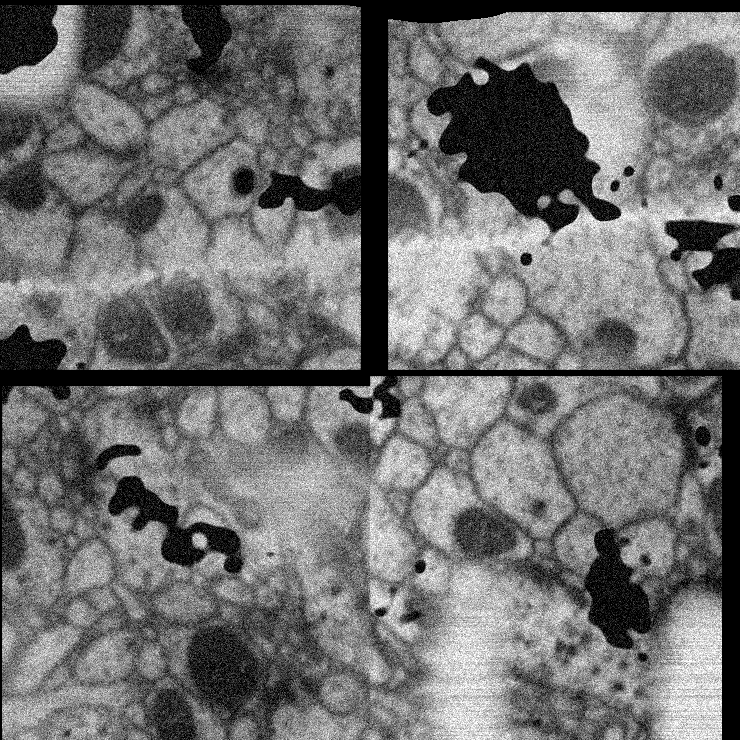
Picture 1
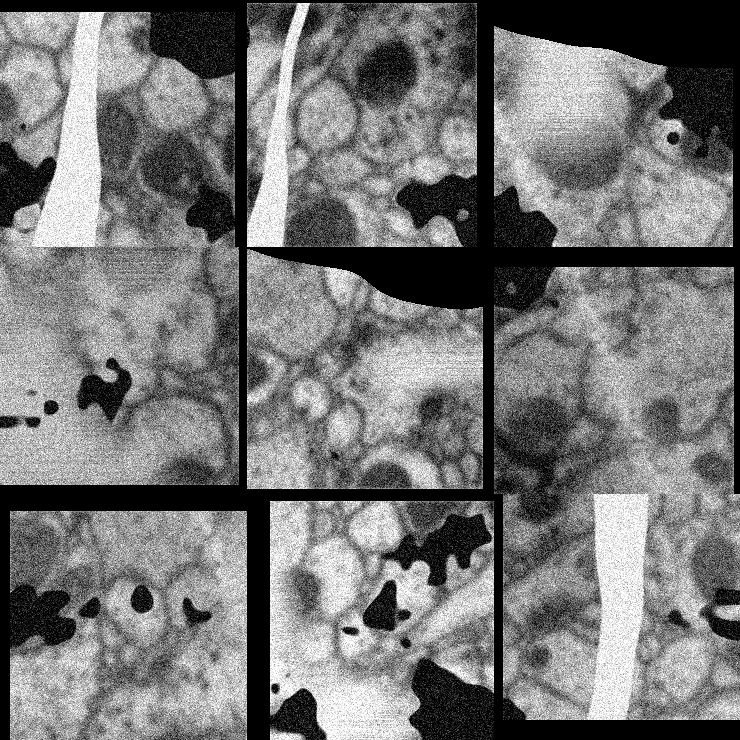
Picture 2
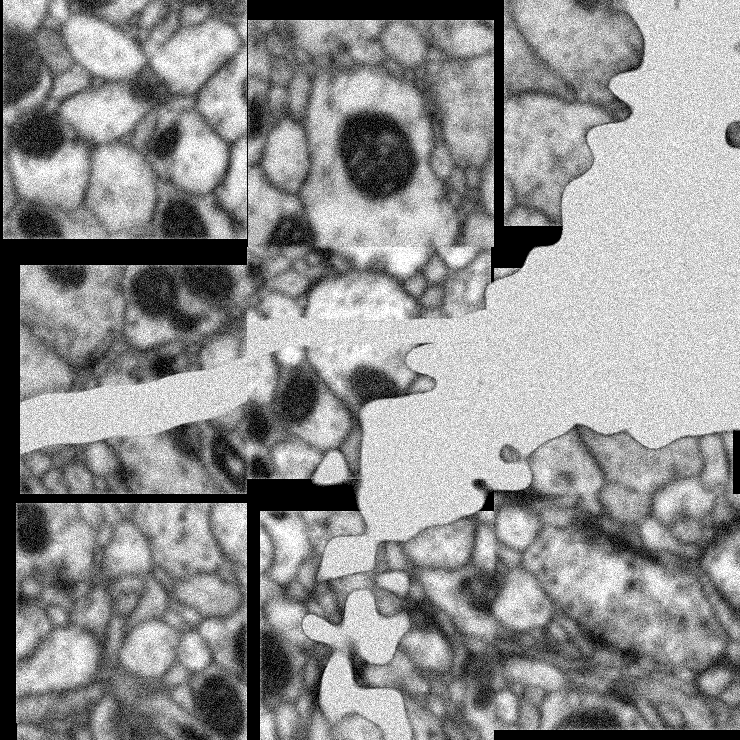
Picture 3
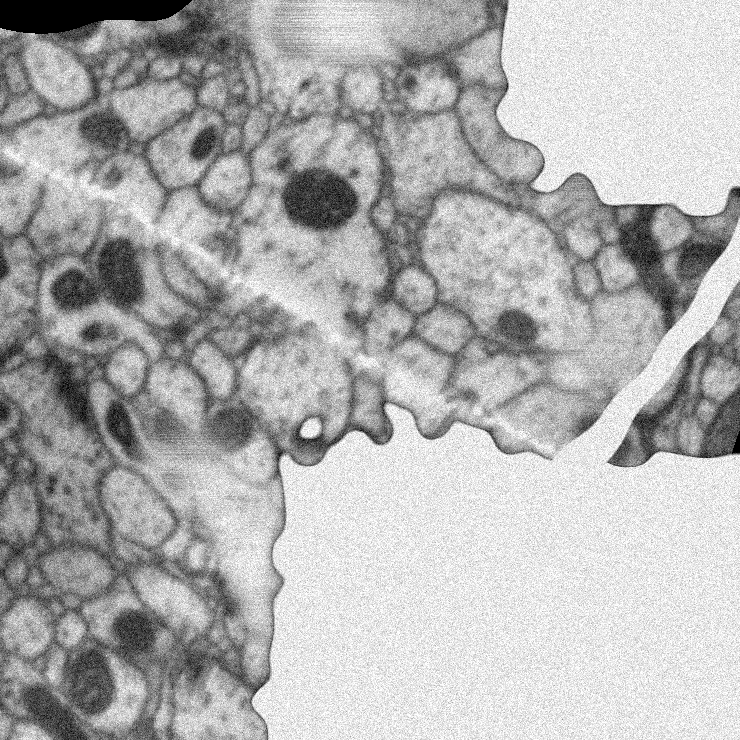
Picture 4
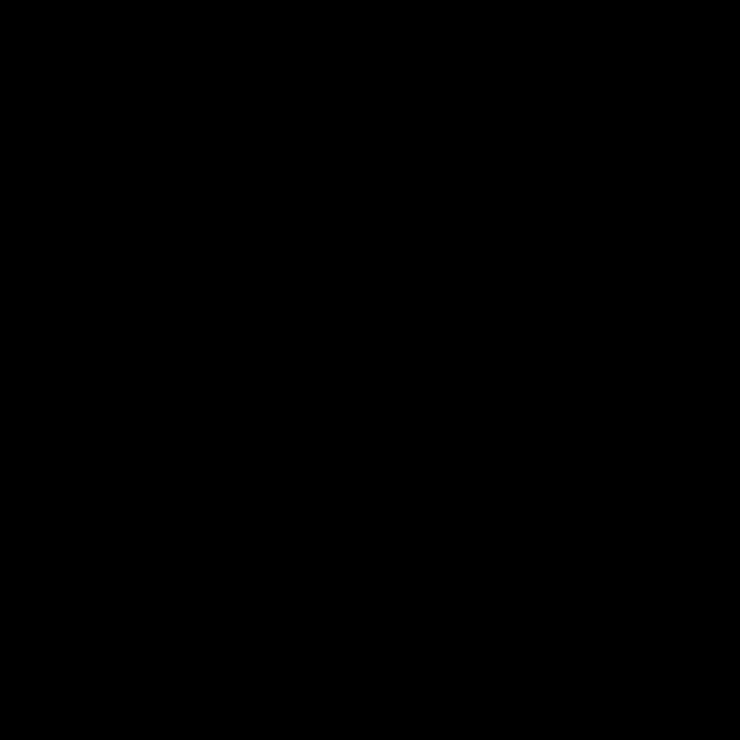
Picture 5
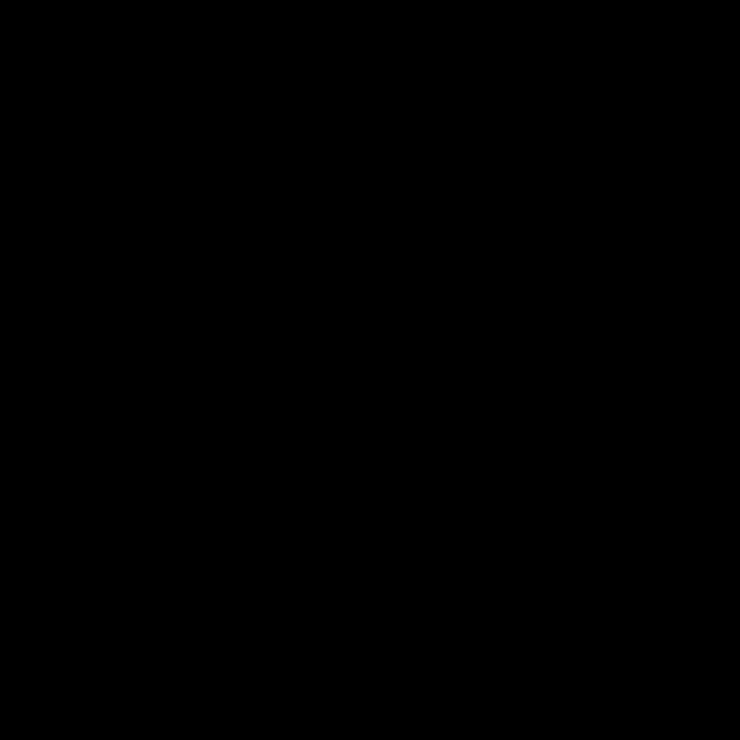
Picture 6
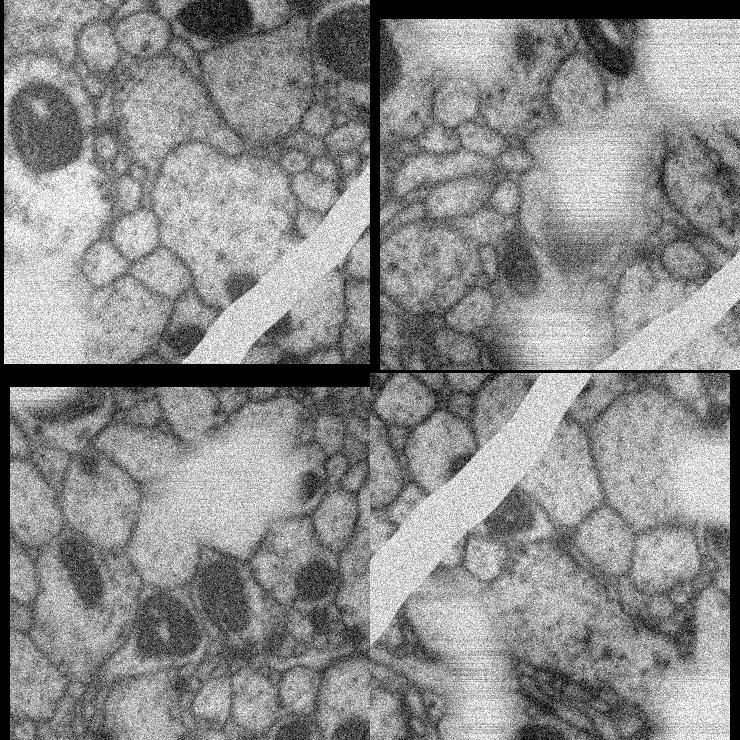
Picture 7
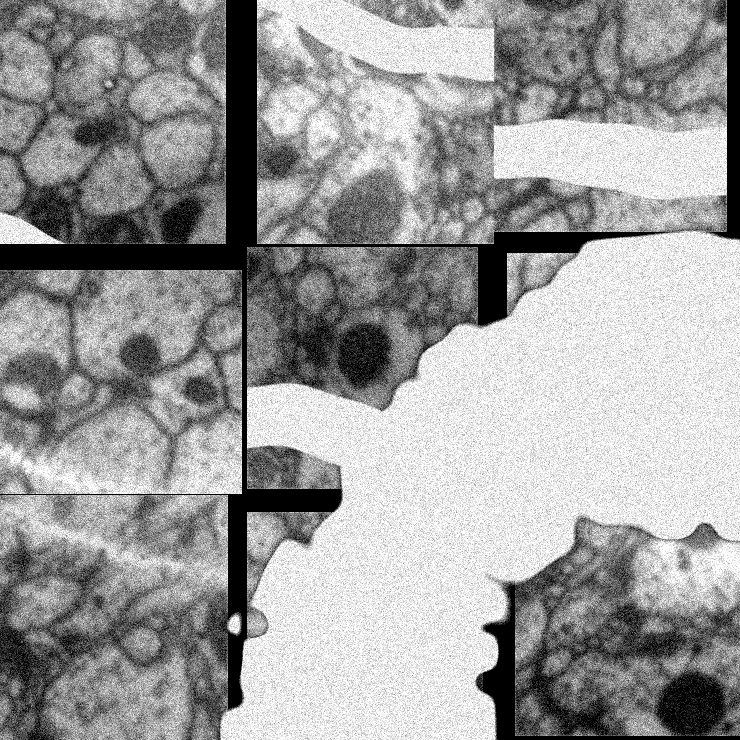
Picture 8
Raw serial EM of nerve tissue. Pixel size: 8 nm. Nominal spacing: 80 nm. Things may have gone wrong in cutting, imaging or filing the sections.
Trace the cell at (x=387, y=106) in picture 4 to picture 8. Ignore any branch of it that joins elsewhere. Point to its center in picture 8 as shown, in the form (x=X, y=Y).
(x=254, y=338)

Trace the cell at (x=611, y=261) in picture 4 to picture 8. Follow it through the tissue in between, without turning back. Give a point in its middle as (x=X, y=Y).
(x=61, y=277)

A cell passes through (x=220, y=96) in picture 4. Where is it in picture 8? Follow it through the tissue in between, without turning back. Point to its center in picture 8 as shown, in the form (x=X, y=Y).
(x=461, y=297)

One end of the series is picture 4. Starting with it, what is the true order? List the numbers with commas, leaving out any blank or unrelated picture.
4, 3, 1, 7, 2, 8

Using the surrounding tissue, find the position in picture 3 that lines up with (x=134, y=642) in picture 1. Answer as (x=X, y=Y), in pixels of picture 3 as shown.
(x=178, y=633)

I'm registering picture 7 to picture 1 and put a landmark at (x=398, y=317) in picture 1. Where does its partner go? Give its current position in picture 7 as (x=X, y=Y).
(x=26, y=233)

